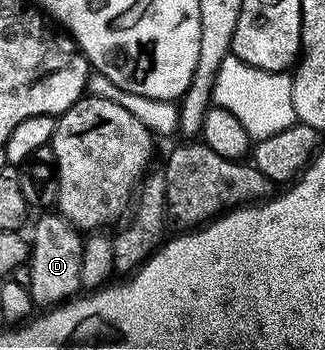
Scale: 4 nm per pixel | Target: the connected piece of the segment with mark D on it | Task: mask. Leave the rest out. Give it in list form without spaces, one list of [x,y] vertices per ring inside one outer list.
[[[51,211],[34,225],[34,241],[29,242],[28,264],[32,271],[32,283],[28,287],[35,306],[53,307],[71,300],[82,289],[80,283],[80,255],[83,238],[79,230],[68,224],[57,212]]]

